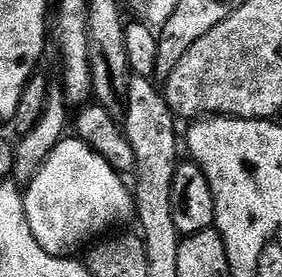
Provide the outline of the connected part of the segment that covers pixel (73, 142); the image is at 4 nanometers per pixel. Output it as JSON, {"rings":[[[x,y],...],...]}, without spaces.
{"rings":[[[61,139],[54,153],[46,157],[42,169],[38,169],[38,173],[26,184],[26,190],[23,192],[26,221],[30,225],[30,233],[34,233],[34,241],[38,241],[38,245],[42,245],[46,253],[68,257],[75,252],[72,251],[75,247],[82,246],[87,239],[95,240],[103,236],[108,231],[107,227],[112,227],[115,223],[122,222],[127,215],[133,214],[133,192],[129,184],[126,185],[123,181],[125,180],[121,173],[83,139]]]}

